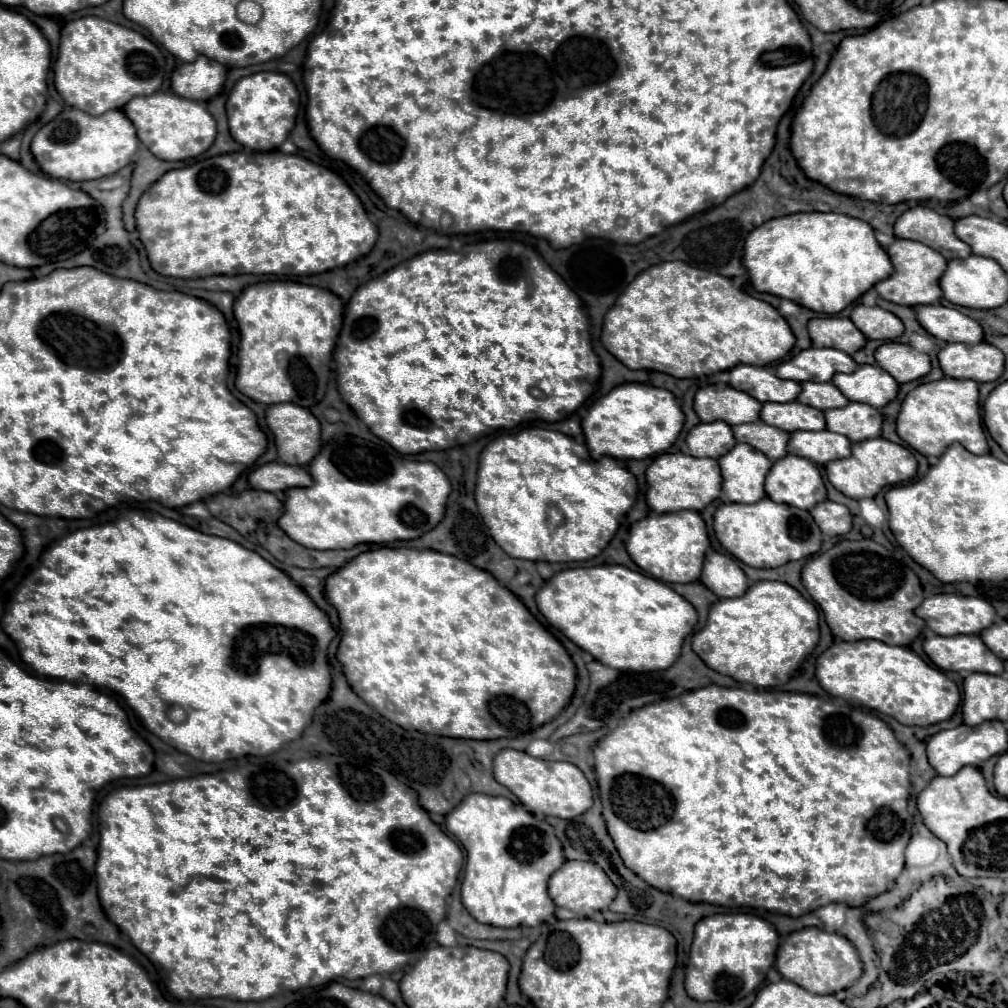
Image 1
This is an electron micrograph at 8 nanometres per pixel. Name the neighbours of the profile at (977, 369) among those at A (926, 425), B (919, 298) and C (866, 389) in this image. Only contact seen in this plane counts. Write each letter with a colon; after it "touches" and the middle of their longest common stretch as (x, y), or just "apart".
A: touches (962, 379)
B: apart
C: apart

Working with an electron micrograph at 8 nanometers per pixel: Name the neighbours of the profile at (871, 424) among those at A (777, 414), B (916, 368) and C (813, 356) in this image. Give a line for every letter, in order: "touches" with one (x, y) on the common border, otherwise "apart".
A: touches (825, 419)
B: apart
C: apart

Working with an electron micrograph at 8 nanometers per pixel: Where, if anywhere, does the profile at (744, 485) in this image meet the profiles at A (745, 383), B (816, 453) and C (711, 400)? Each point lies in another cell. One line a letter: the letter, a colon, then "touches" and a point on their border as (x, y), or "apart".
A: apart
B: apart
C: apart

